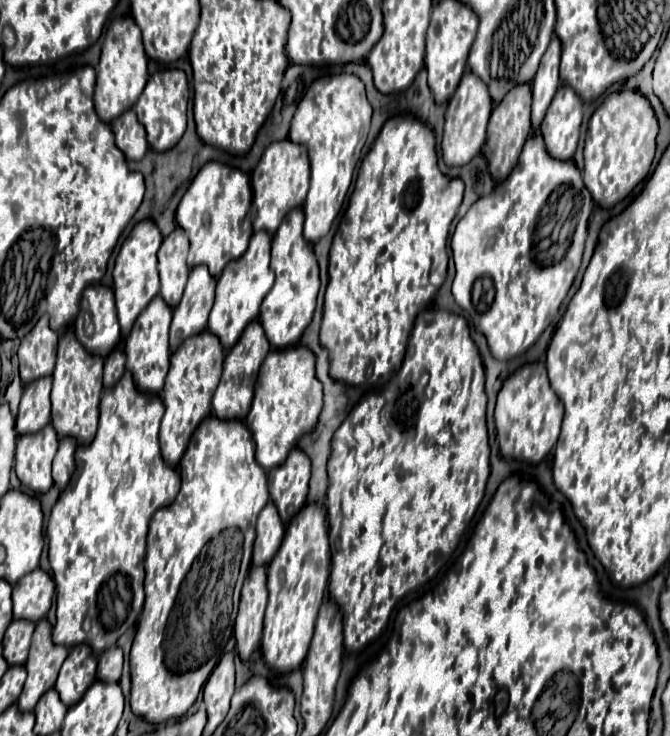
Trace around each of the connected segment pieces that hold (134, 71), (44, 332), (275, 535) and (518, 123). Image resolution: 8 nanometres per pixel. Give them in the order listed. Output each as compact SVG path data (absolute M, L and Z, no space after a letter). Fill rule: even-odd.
M117 17L107 27L97 69L97 85L93 99L99 119L111 123L111 119L131 109L137 103L145 83L147 83L147 55L141 43L141 31L133 21L133 17Z
M41 315L37 325L21 339L19 371L23 383L31 383L43 375L51 375L55 367L57 333L49 329L49 317Z
M269 501L257 519L257 537L253 545L253 563L255 565L267 565L275 551L279 549L279 543L283 541L285 525L279 519L279 513L275 511L275 505Z
M523 83L513 87L501 103L497 103L497 107L491 113L489 119L489 127L487 127L487 143L485 143L485 159L489 163L489 171L493 175L493 179L505 179L511 169L517 165L521 147L529 135L531 129L531 85Z

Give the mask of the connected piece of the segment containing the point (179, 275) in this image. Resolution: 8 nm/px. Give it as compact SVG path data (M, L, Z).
M177 225L173 233L169 233L161 247L159 247L159 275L161 275L161 297L165 299L165 303L169 307L175 307L183 295L183 289L185 289L185 283L187 283L187 275L189 275L189 267L185 263L187 259L187 249L189 249L189 243L187 243L187 233Z

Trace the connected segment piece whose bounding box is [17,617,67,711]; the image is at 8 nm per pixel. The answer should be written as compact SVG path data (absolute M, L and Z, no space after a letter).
M43 617L35 625L29 657L27 657L27 681L19 695L19 709L33 711L39 697L55 685L57 673L67 657L67 647L59 647L51 641L51 623Z

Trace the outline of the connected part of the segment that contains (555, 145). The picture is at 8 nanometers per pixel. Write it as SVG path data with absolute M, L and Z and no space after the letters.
M561 85L557 89L541 123L541 135L551 157L563 161L573 157L579 141L581 107L583 103L579 95L569 85Z

